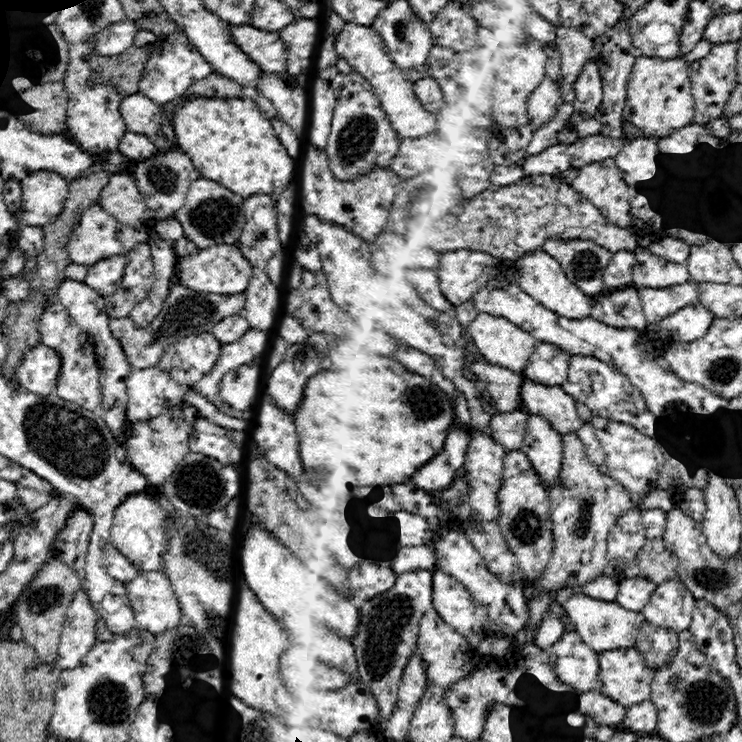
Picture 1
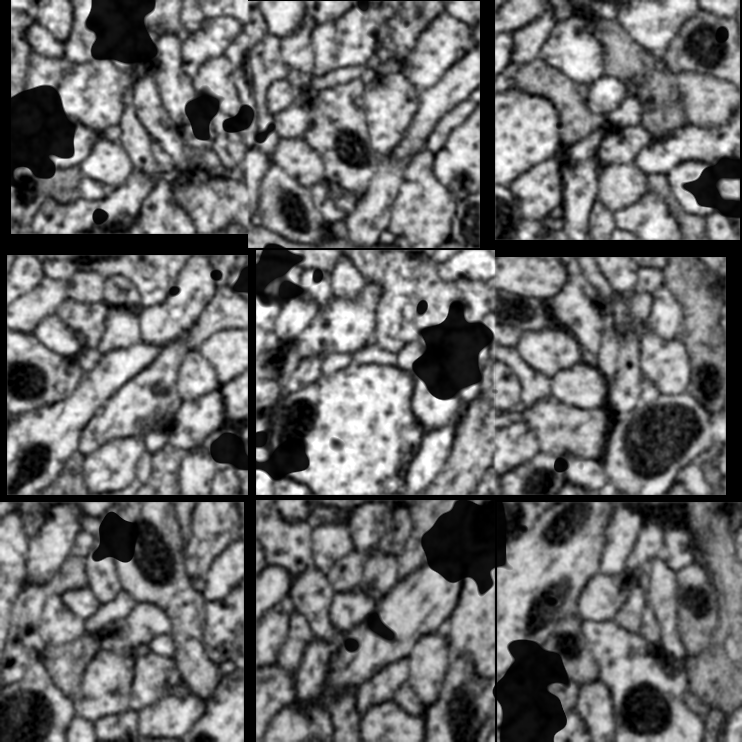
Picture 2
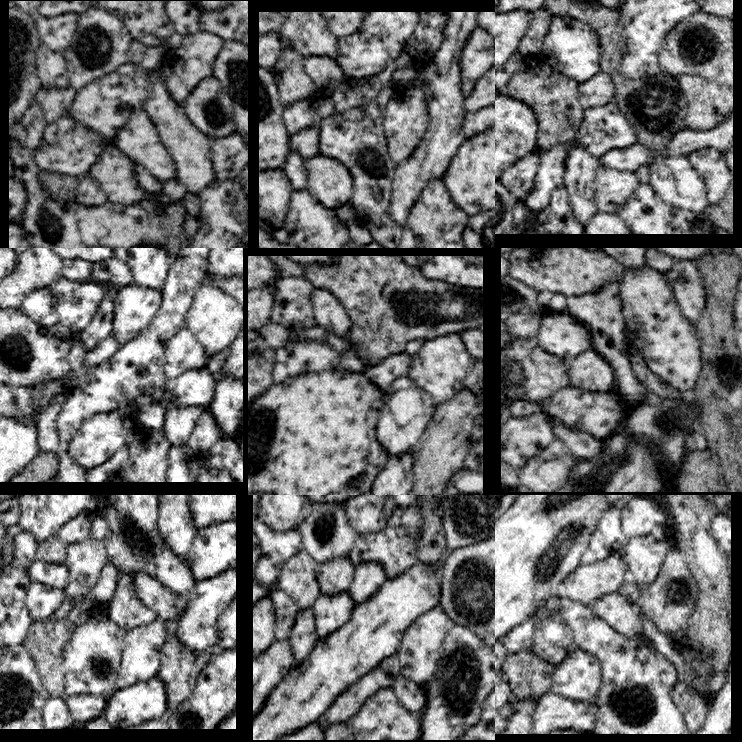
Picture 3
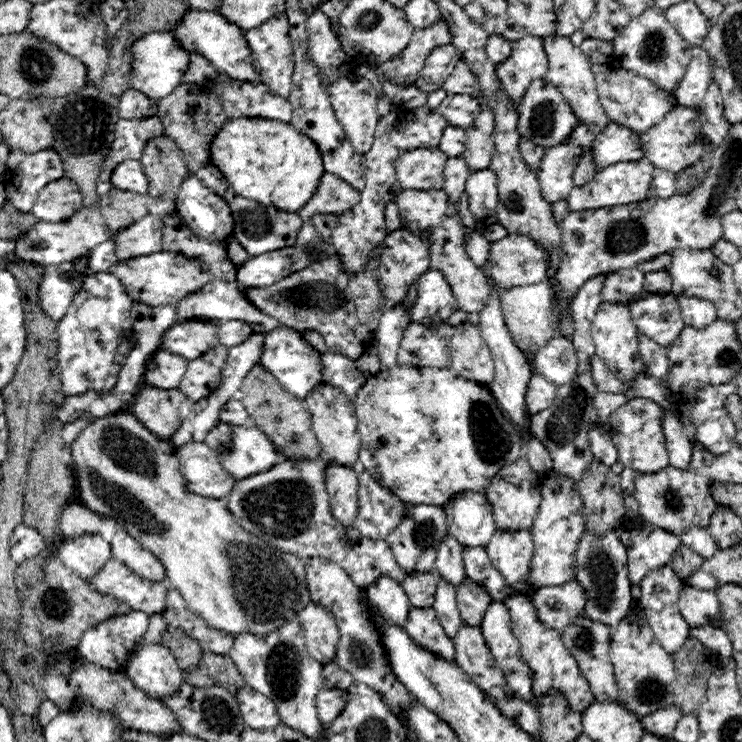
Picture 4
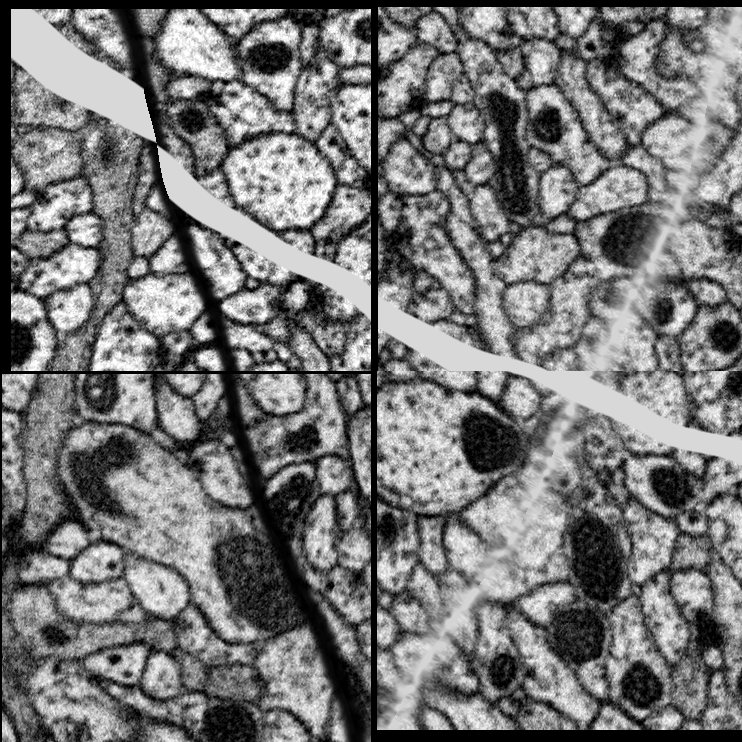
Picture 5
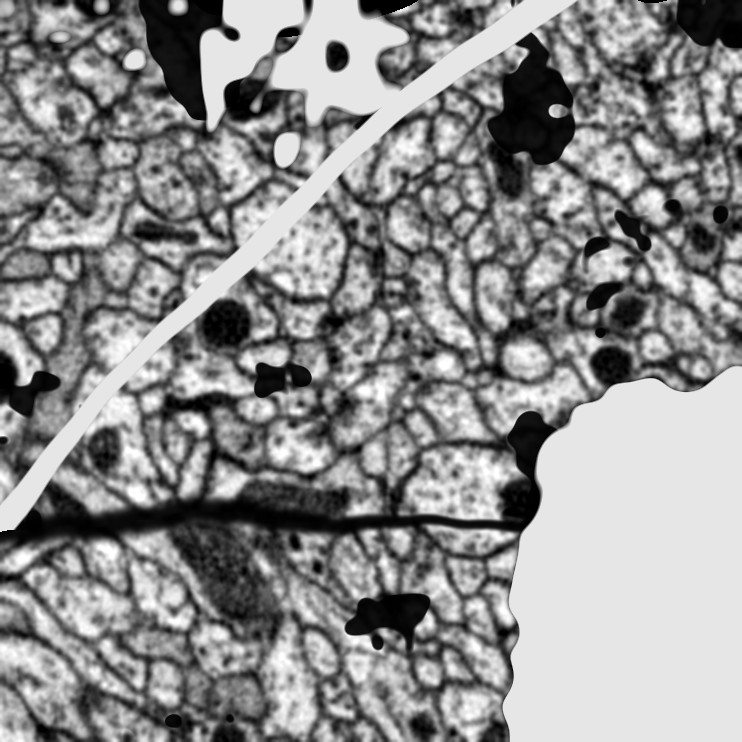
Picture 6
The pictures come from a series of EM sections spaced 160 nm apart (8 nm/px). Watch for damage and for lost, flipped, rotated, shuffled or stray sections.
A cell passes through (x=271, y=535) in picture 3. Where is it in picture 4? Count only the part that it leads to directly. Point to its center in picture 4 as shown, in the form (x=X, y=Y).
(x=477, y=566)

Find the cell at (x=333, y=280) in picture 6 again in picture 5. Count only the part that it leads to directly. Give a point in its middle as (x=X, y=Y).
(x=282, y=179)

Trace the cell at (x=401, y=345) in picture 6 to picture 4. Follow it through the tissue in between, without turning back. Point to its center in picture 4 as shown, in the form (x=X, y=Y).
(x=435, y=302)

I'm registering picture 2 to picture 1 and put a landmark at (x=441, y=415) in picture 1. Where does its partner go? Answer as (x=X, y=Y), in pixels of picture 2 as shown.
(x=297, y=428)

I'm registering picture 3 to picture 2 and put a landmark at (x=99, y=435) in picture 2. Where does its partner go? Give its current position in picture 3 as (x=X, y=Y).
(x=88, y=415)

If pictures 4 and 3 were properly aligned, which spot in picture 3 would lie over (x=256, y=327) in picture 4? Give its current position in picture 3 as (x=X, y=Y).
(x=473, y=335)

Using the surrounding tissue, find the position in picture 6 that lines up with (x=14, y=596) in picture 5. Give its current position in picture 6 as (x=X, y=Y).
(x=17, y=598)

